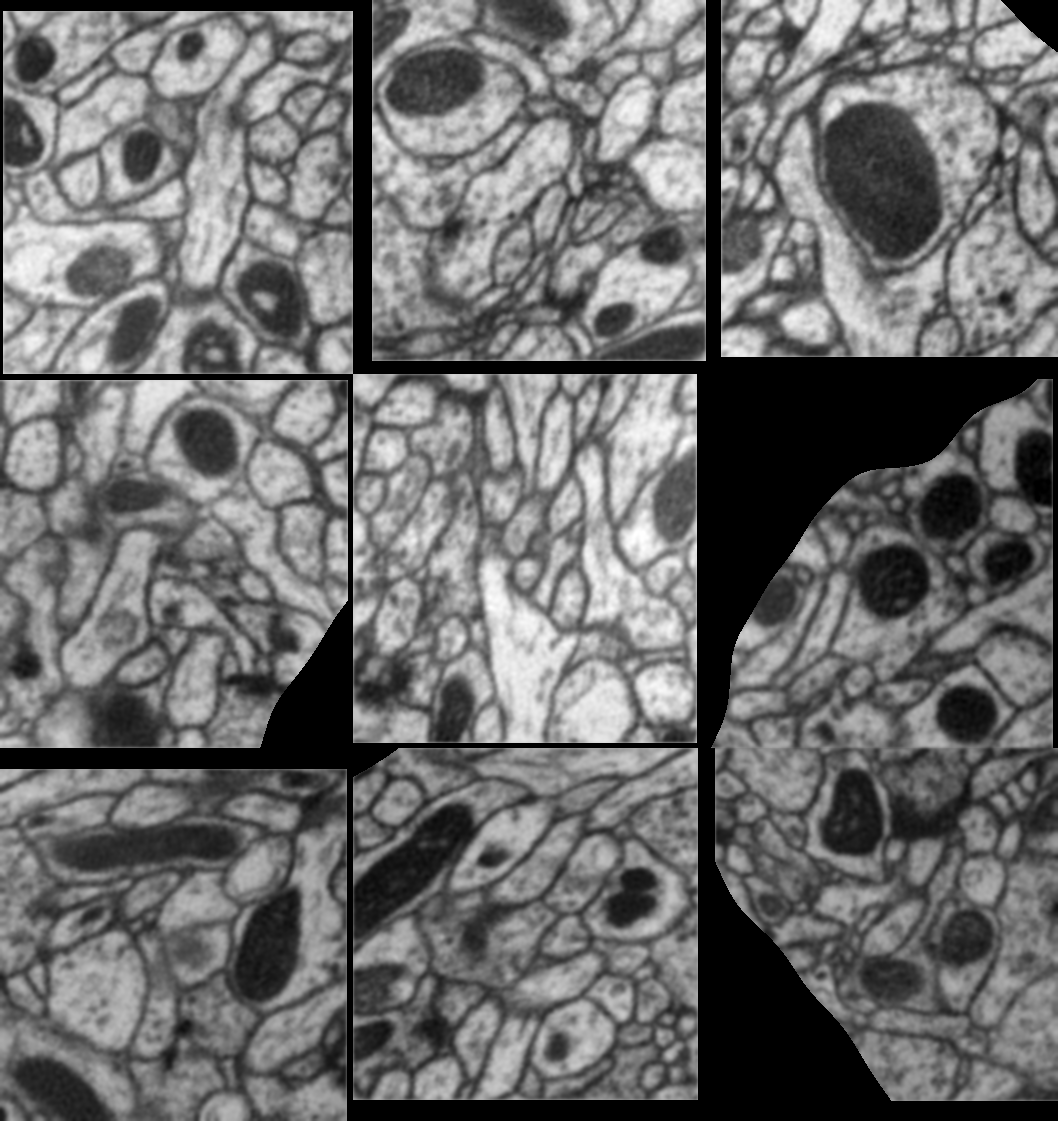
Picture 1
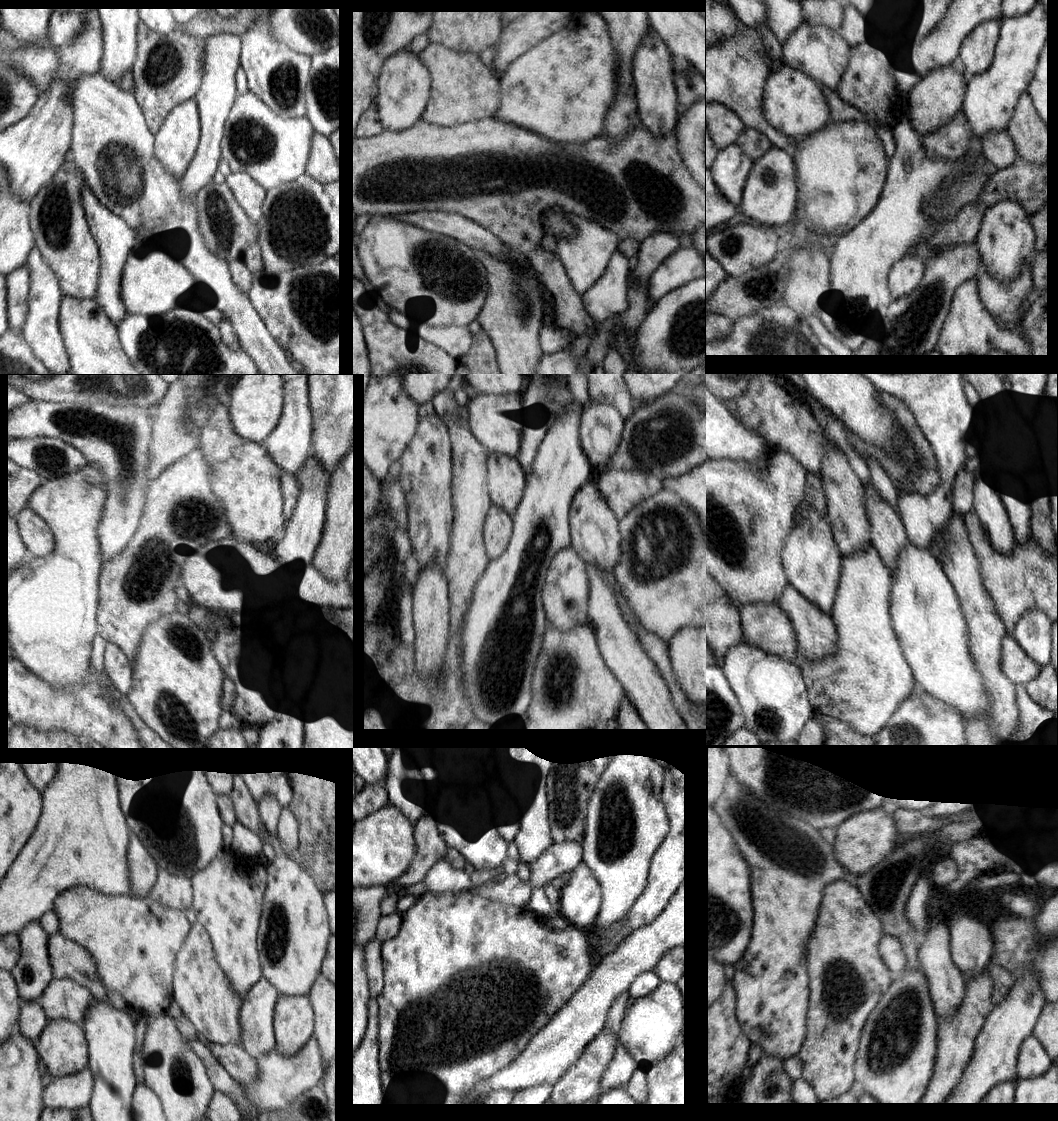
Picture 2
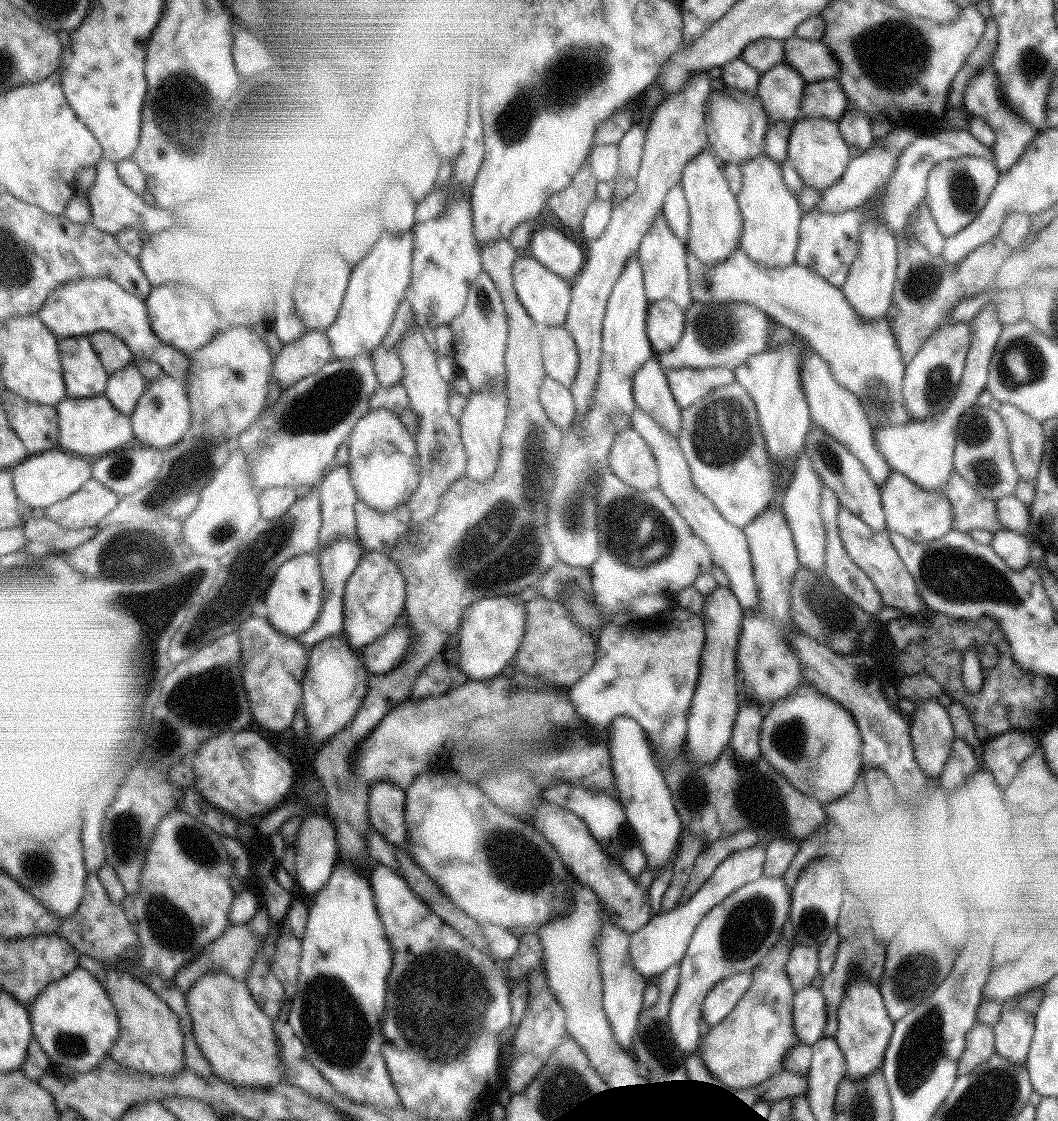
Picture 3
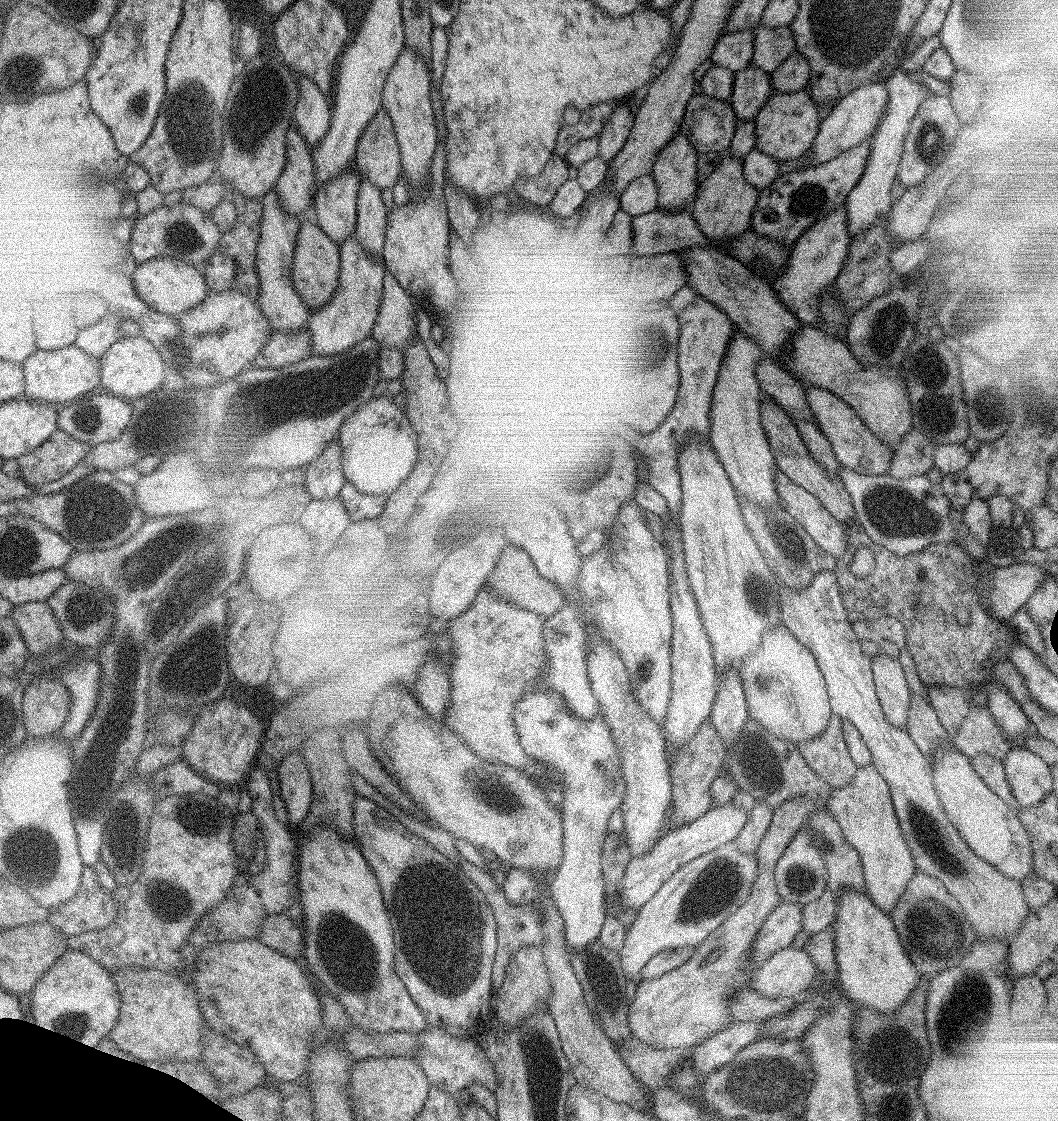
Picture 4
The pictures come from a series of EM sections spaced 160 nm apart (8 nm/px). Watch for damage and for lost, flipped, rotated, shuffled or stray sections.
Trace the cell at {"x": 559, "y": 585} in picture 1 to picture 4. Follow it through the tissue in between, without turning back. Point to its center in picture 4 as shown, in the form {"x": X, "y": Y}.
{"x": 317, "y": 261}

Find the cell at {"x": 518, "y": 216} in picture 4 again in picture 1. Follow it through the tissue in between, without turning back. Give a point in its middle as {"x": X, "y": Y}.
{"x": 806, "y": 322}

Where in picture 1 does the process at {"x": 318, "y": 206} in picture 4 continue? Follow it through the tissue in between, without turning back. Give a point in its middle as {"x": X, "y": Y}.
{"x": 568, "y": 503}

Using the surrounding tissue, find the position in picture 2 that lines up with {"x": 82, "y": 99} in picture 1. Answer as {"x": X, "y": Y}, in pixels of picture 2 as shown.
{"x": 229, "y": 65}

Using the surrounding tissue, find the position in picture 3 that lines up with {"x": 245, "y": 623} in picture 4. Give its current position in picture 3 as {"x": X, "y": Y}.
{"x": 272, "y": 656}

